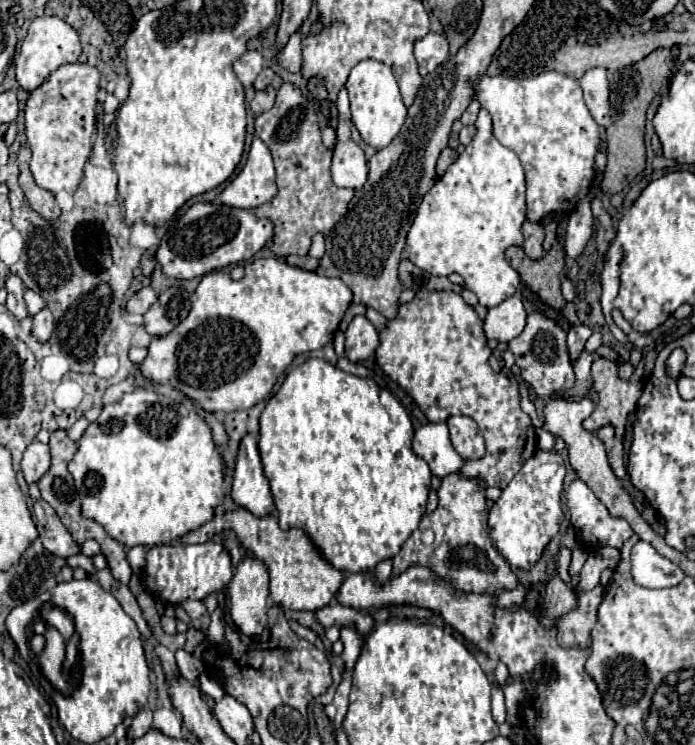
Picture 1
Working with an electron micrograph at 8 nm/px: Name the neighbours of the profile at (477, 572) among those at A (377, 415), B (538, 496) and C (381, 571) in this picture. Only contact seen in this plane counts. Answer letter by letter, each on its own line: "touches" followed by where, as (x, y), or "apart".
A: touches (410, 535)
B: touches (494, 545)
C: touches (391, 567)

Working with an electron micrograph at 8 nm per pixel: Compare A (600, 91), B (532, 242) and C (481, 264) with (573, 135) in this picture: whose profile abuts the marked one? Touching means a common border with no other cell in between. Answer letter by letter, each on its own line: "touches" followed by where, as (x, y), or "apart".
A: touches (587, 106)
B: touches (534, 221)
C: touches (514, 152)

